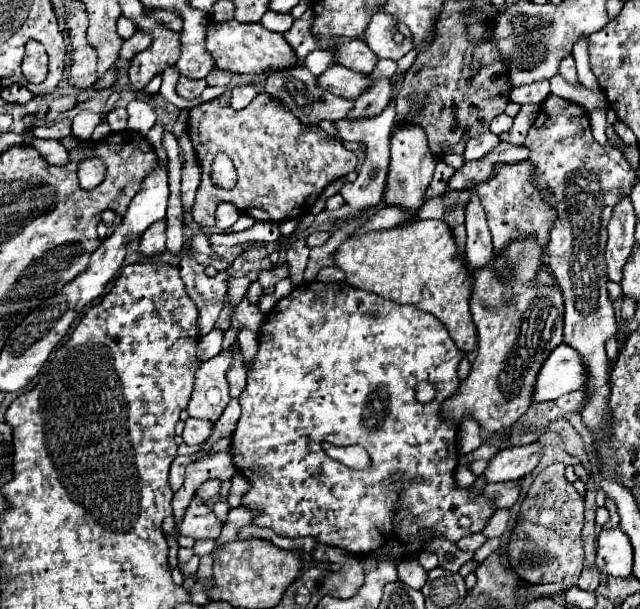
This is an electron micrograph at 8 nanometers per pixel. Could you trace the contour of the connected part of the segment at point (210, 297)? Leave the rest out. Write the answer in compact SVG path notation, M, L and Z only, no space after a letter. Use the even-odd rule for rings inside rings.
M187 254L179 262L179 272L185 282L185 290L189 298L195 302L199 310L199 334L205 336L215 328L215 322L219 318L221 308L225 306L225 296L227 296L227 278L231 276L229 272L219 272L215 278L209 278L205 274L203 264L199 264L193 254Z

